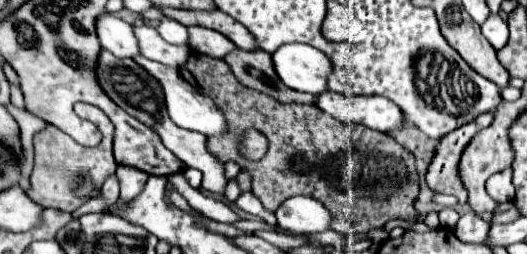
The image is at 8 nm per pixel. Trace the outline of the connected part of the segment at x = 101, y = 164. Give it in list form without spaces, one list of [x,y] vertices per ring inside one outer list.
[[[81,102],[75,104],[75,114],[79,118],[85,118],[85,120],[93,122],[101,130],[103,140],[97,148],[83,148],[71,136],[67,136],[65,132],[61,132],[59,128],[51,126],[51,124],[47,124],[41,132],[35,134],[33,146],[35,146],[37,156],[35,156],[33,174],[29,178],[31,186],[25,190],[25,194],[35,204],[39,204],[41,208],[57,208],[57,210],[63,210],[63,212],[73,212],[83,202],[87,202],[87,200],[81,200],[73,194],[73,190],[75,190],[77,182],[83,178],[83,174],[89,174],[91,180],[97,186],[101,186],[105,182],[105,178],[115,174],[115,170],[117,170],[118,164],[113,160],[113,150],[111,150],[111,142],[113,142],[113,124],[111,124],[111,120],[99,108],[93,108],[91,104],[81,104]]]

